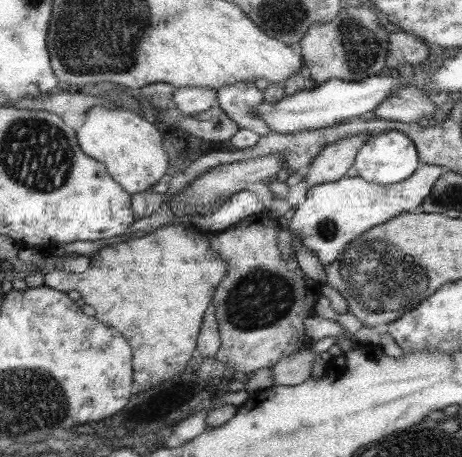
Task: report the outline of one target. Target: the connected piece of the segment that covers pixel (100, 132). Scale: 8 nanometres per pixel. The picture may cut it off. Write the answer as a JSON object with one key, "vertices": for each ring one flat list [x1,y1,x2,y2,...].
{"vertices":[[98,104,86,117,83,126,77,130,81,148,95,160,108,165,108,171,125,192,141,192,166,173,167,156,161,148,161,136,142,116,119,106,111,108]]}

